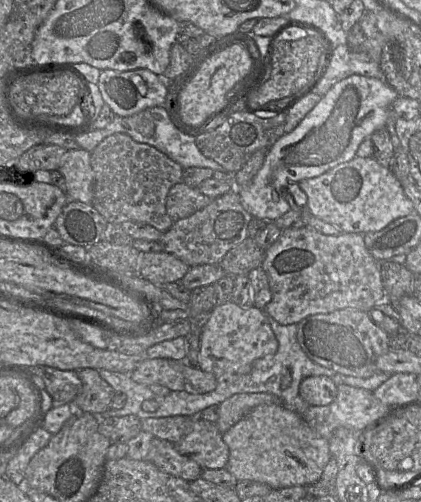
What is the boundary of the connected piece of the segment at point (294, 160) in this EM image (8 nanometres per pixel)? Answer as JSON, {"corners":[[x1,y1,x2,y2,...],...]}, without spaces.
{"corners":[[351,75,337,82,293,131,281,136,268,150,264,163,252,183,238,190,242,206,253,218,272,221,292,210,285,198,286,192,292,195,298,208,307,206,308,196,300,188,299,183,303,179,318,177,335,166,355,158,359,145,366,138,370,138,376,130,386,127,392,103,398,96,395,89,377,78]]}

